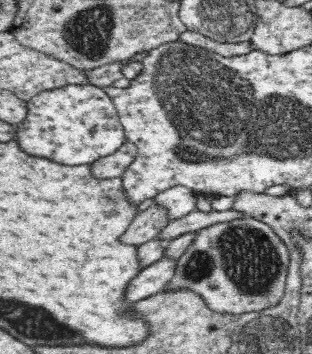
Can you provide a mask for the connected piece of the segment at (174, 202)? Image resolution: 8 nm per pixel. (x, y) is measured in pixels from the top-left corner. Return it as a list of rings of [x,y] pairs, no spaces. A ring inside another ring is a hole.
[[[174,186],[154,198],[154,205],[166,208],[168,221],[183,218],[197,209],[196,193],[184,186]]]

